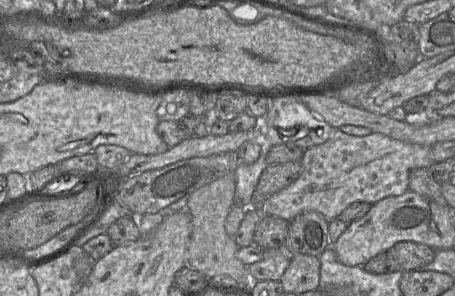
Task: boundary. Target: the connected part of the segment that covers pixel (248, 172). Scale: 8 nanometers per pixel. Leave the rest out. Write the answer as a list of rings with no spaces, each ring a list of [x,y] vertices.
[[[260,156],[257,161],[250,165],[240,164],[233,175],[236,181],[235,202],[250,207],[253,193],[255,192],[260,176],[268,166],[266,158]]]

